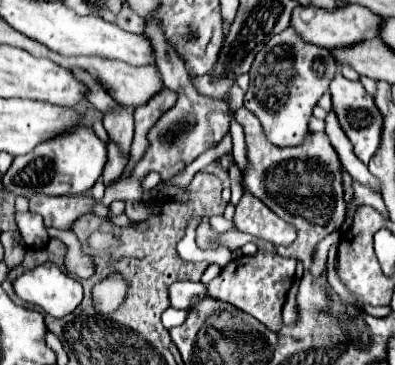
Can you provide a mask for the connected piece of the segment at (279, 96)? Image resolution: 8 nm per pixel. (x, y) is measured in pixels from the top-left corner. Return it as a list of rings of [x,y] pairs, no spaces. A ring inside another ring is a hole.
[[[286,28],[258,52],[250,68],[250,88],[244,96],[244,106],[256,114],[264,126],[268,140],[276,146],[294,146],[308,134],[308,118],[318,98],[328,90],[328,84],[338,72],[330,50],[302,40],[294,28]]]

